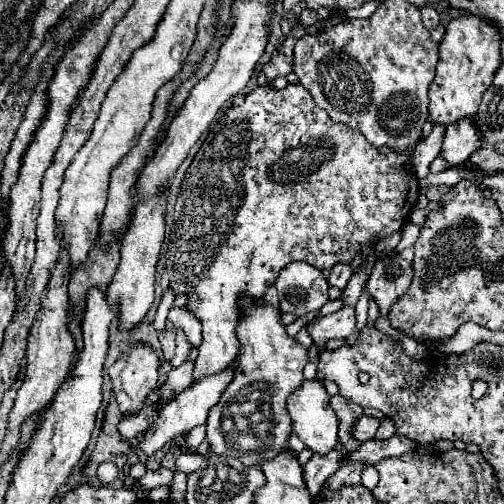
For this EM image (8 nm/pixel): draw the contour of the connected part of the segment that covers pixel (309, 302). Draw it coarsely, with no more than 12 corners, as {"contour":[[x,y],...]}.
{"contour":[[311,264],[283,268],[275,288],[283,312],[303,316],[327,298]]}

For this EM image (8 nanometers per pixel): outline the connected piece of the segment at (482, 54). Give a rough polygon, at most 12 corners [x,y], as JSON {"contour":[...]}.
{"contour":[[453,18],[429,88],[433,124],[473,116],[501,64],[501,30]]}

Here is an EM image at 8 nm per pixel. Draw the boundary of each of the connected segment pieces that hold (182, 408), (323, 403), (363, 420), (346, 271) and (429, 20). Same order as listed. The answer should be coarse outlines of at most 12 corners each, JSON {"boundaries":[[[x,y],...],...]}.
{"boundaries":[[[235,364],[165,404],[139,448],[151,456],[205,424],[235,376]],[[319,380],[287,398],[293,428],[315,454],[339,444],[339,420]],[[361,416],[351,428],[359,442],[373,438],[379,420]],[[335,264],[329,284],[343,290],[353,270],[349,264]],[[431,6],[421,8],[425,28],[439,26],[439,14]]]}

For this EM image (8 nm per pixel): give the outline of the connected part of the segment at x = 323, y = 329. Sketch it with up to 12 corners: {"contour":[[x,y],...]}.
{"contour":[[355,308],[319,316],[307,326],[313,346],[321,350],[331,338],[353,334]]}

